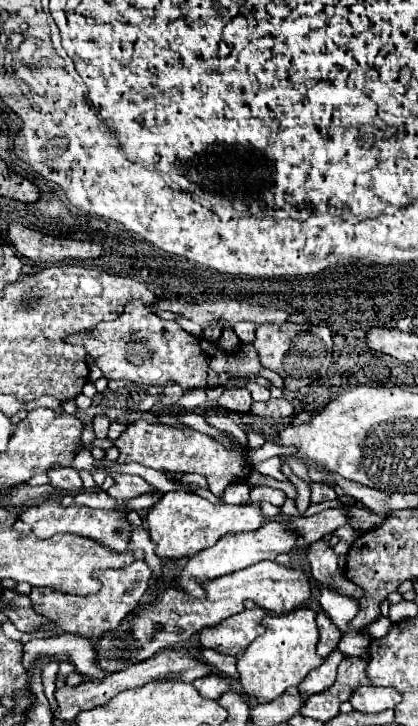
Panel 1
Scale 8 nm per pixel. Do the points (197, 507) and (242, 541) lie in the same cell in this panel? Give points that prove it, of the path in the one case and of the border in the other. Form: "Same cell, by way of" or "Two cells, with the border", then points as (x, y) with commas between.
Two cells, with the border (189, 559), (192, 555), (197, 555), (199, 552), (215, 546), (225, 534), (258, 530), (269, 520)

